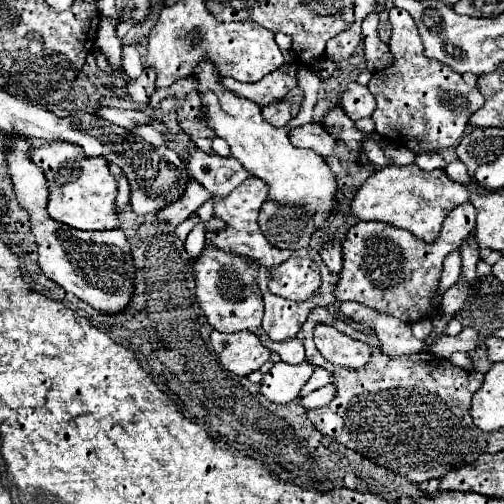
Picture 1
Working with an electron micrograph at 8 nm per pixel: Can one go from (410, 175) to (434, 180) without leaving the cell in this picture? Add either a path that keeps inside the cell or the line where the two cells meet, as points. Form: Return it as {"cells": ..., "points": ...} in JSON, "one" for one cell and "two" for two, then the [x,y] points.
{"cells":"one","points":[[421,185]]}

